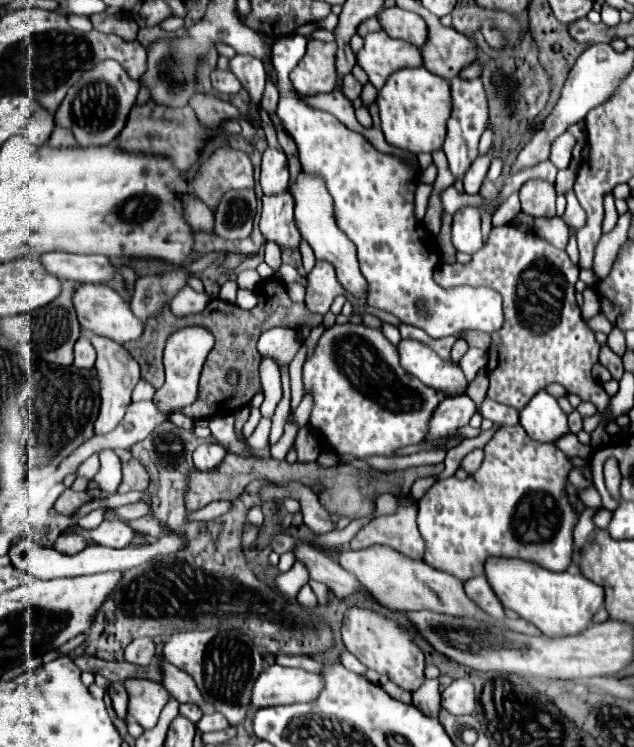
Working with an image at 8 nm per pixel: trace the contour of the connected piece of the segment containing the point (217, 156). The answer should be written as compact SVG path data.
M220 146L208 160L200 162L190 188L192 194L216 212L226 192L254 188L254 166L246 152L232 146Z

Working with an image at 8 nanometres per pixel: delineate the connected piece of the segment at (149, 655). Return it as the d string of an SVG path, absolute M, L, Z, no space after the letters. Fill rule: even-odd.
M138 638L138 640L132 640L124 652L124 658L126 662L132 662L132 664L138 664L138 666L148 666L152 660L154 660L154 654L156 654L156 644L152 638Z

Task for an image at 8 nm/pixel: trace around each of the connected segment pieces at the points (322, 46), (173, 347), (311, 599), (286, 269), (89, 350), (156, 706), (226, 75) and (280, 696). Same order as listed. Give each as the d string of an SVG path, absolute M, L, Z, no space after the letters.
M311 40L307 43L306 54L300 60L300 64L290 74L290 80L294 88L300 88L300 94L312 96L312 94L324 94L332 92L336 88L335 54L337 46L335 42L323 42Z
M186 326L186 328L176 330L174 334L170 334L170 338L166 342L166 348L164 348L166 382L154 396L154 404L160 408L160 412L170 416L170 410L184 408L184 406L188 406L188 404L192 404L196 400L198 378L200 378L202 366L206 362L206 356L212 350L214 343L213 335L200 326Z
M306 584L302 590L304 590L304 592L298 592L296 600L298 600L300 604L304 604L304 608L316 608L316 596L314 596L312 588Z
M282 264L280 274L282 274L282 278L284 278L284 282L286 282L286 284L300 282L300 284L306 288L306 278L304 278L304 276L300 276L300 274L298 274L298 270L296 270L292 264Z
M84 336L78 338L76 346L74 346L74 364L78 368L92 368L96 360L96 352L94 346L90 344L90 340L86 340Z
M130 678L124 682L128 692L128 714L144 728L154 728L162 708L170 700L170 692L166 692L164 684L146 680L146 678Z
M212 70L210 78L212 78L212 88L218 90L220 94L236 94L242 88L238 78L230 72L224 72L224 70Z
M272 664L254 682L250 706L264 708L264 706L306 702L316 698L320 690L322 680L318 674L300 668L284 668Z

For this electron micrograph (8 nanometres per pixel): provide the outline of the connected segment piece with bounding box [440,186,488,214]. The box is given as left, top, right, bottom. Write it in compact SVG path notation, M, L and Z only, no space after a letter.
M454 186L450 188L444 188L440 192L440 200L442 200L442 206L448 214L456 214L460 208L464 206L478 206L478 204L484 204L488 208L488 202L480 196L480 194L474 194L474 196L468 196L468 194L460 194Z

